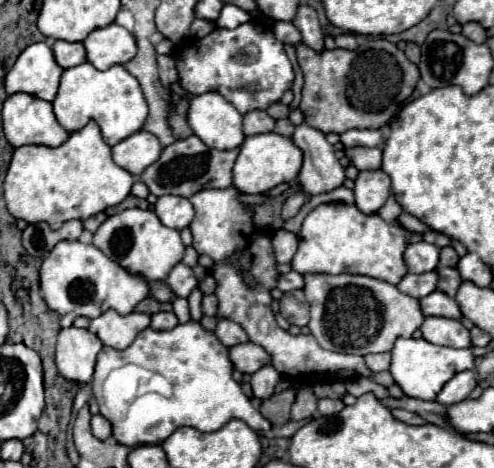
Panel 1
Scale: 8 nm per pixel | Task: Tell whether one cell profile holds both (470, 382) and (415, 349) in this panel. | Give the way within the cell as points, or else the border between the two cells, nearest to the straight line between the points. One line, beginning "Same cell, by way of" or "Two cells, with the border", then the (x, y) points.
Two cells, with the border (436, 401), (448, 380), (451, 380), (458, 372), (475, 369)

